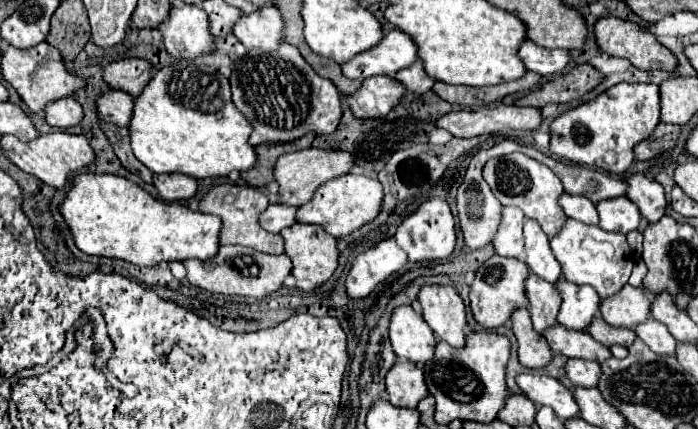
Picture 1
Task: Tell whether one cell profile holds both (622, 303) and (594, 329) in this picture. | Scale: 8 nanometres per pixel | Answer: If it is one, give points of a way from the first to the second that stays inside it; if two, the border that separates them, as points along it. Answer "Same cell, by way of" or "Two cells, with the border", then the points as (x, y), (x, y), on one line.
Two cells, with the border (599, 316), (602, 316), (602, 319), (604, 321), (607, 321), (610, 325), (613, 325), (614, 327), (625, 327), (635, 330)

